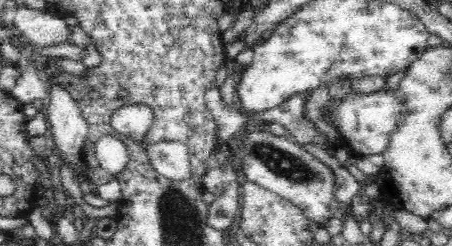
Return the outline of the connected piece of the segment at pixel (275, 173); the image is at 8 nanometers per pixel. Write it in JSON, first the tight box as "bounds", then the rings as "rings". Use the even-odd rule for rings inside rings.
{"bounds":[241,129,341,225],"rings":[[[266,129],[253,131],[245,137],[241,149],[241,171],[247,177],[245,181],[253,181],[264,190],[295,203],[311,222],[324,225],[337,218],[341,209],[341,202],[335,199],[335,177],[339,171],[331,170],[294,141],[272,135]]]}

